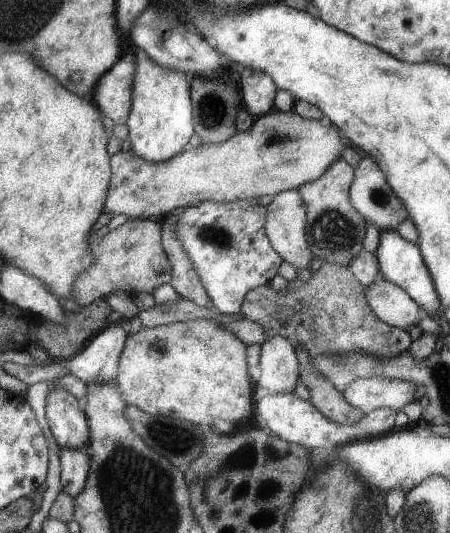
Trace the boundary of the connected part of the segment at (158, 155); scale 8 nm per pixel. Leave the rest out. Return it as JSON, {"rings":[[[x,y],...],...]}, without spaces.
{"rings":[[[146,51],[136,53],[134,93],[132,94],[131,113],[125,123],[128,139],[125,148],[140,155],[148,163],[164,163],[182,151],[191,149],[190,139],[195,129],[192,121],[192,102],[190,93],[191,76],[184,71],[172,71],[160,67]]]}

